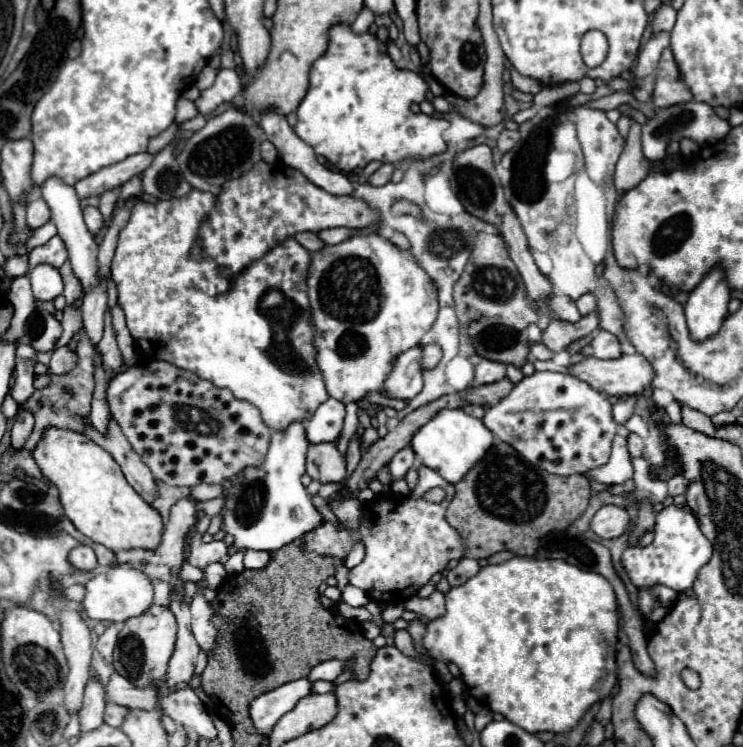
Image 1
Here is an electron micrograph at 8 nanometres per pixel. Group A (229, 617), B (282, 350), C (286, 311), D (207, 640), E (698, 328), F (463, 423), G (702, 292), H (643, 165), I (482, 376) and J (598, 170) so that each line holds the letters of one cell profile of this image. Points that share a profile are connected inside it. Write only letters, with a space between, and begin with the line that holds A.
A
B C
D
E G
F
H
I
J

